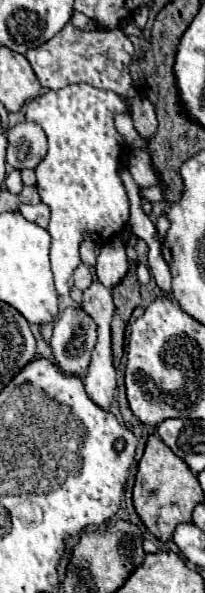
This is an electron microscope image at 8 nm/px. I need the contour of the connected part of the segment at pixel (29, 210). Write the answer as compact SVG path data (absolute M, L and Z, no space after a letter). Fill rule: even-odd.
M44 203L20 205L20 213L24 215L24 219L28 219L30 223L36 223L40 227L46 227L48 219L50 219L50 211L48 211L48 207L44 207Z

